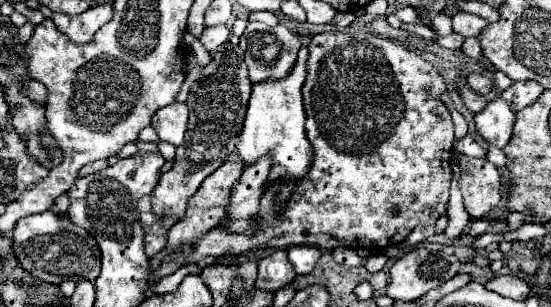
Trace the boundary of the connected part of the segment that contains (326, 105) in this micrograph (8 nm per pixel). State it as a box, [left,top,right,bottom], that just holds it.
[154,33,454,277]

